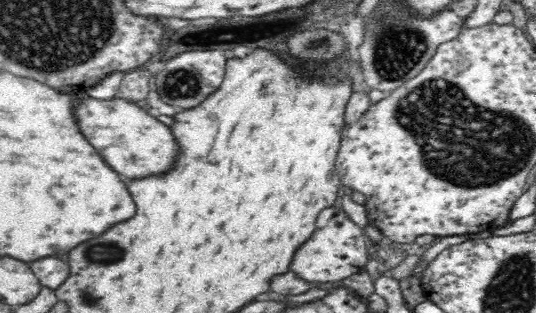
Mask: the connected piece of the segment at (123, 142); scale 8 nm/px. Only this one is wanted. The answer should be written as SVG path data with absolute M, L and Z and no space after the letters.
M74 94L72 97L80 131L102 155L102 159L106 159L106 164L120 173L120 177L126 175L130 179L140 179L156 173L166 173L175 166L179 146L171 129L149 115L142 104L120 97L96 99L87 94Z

